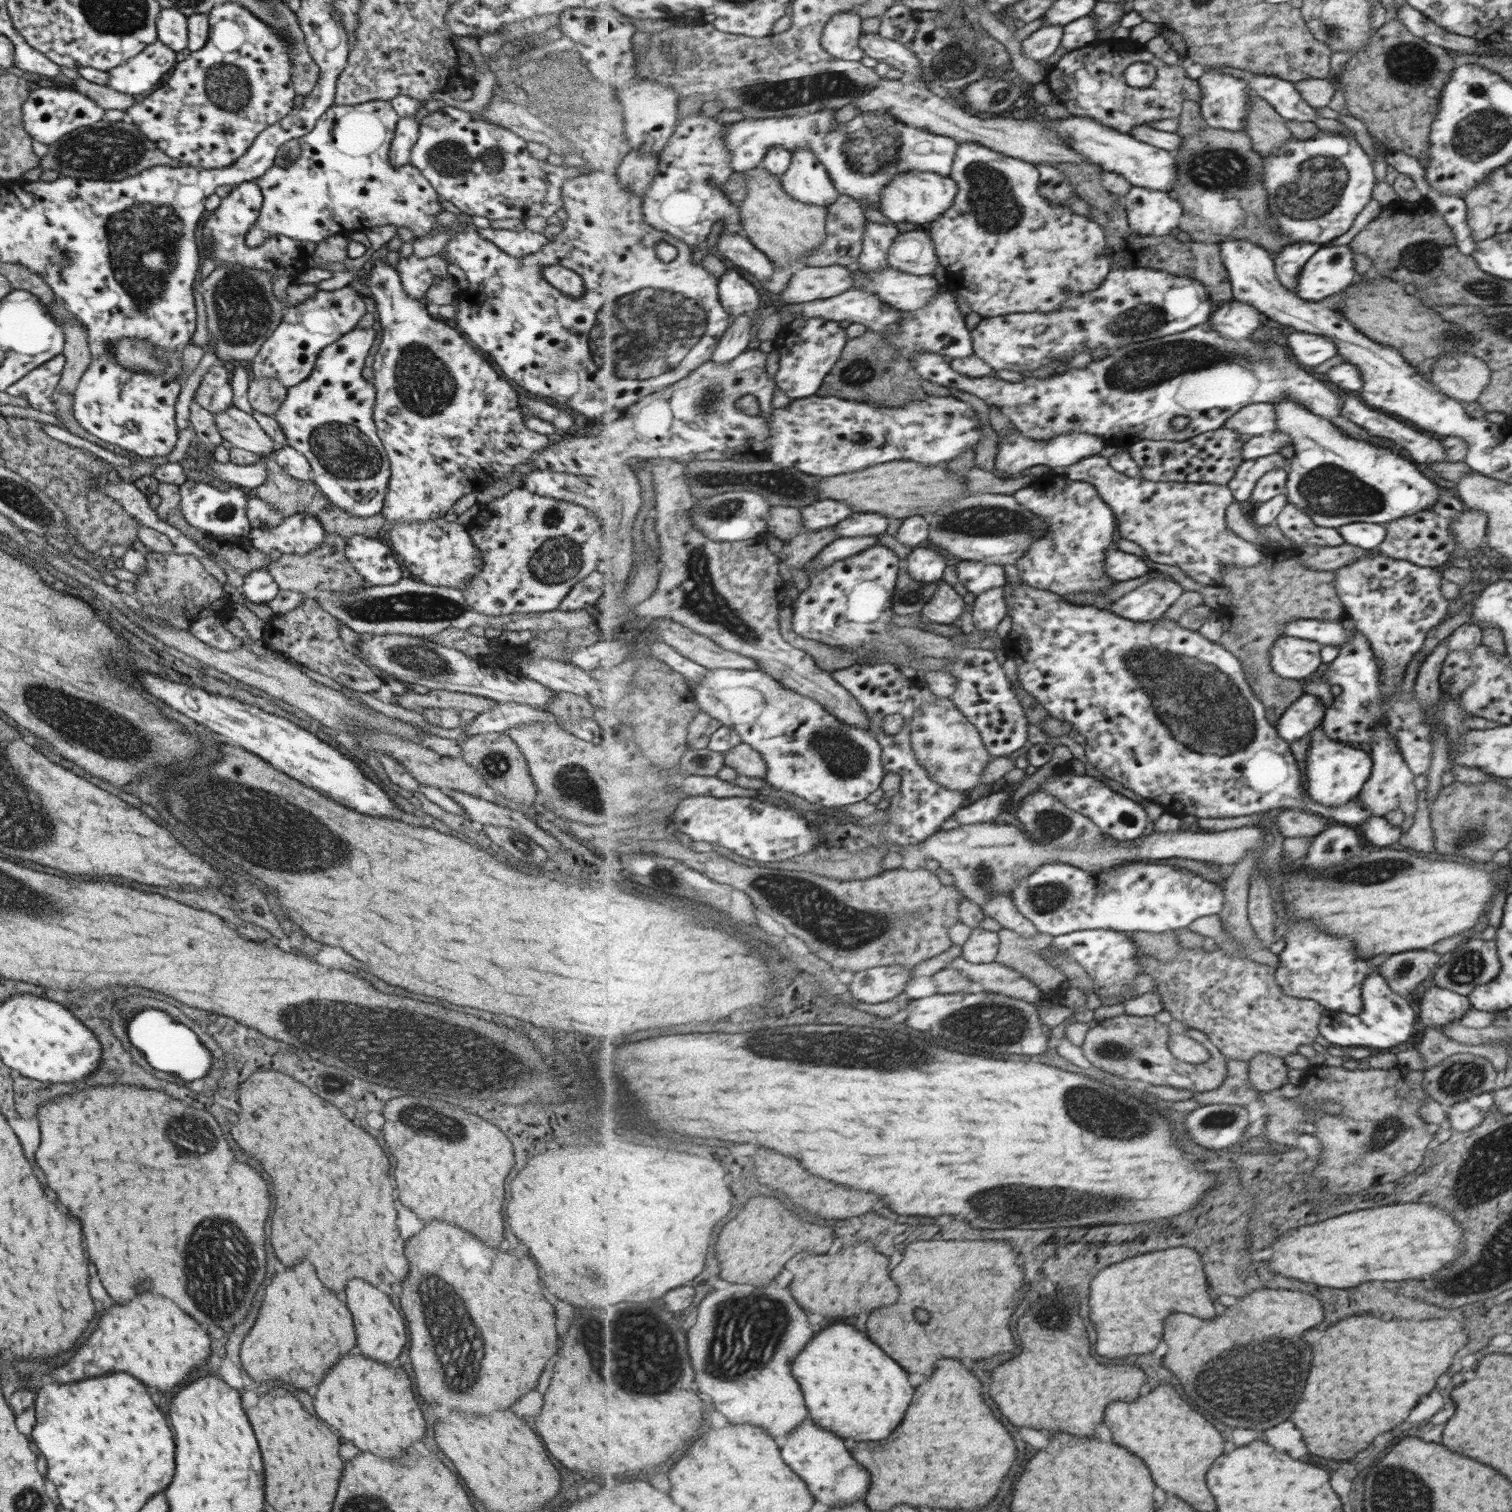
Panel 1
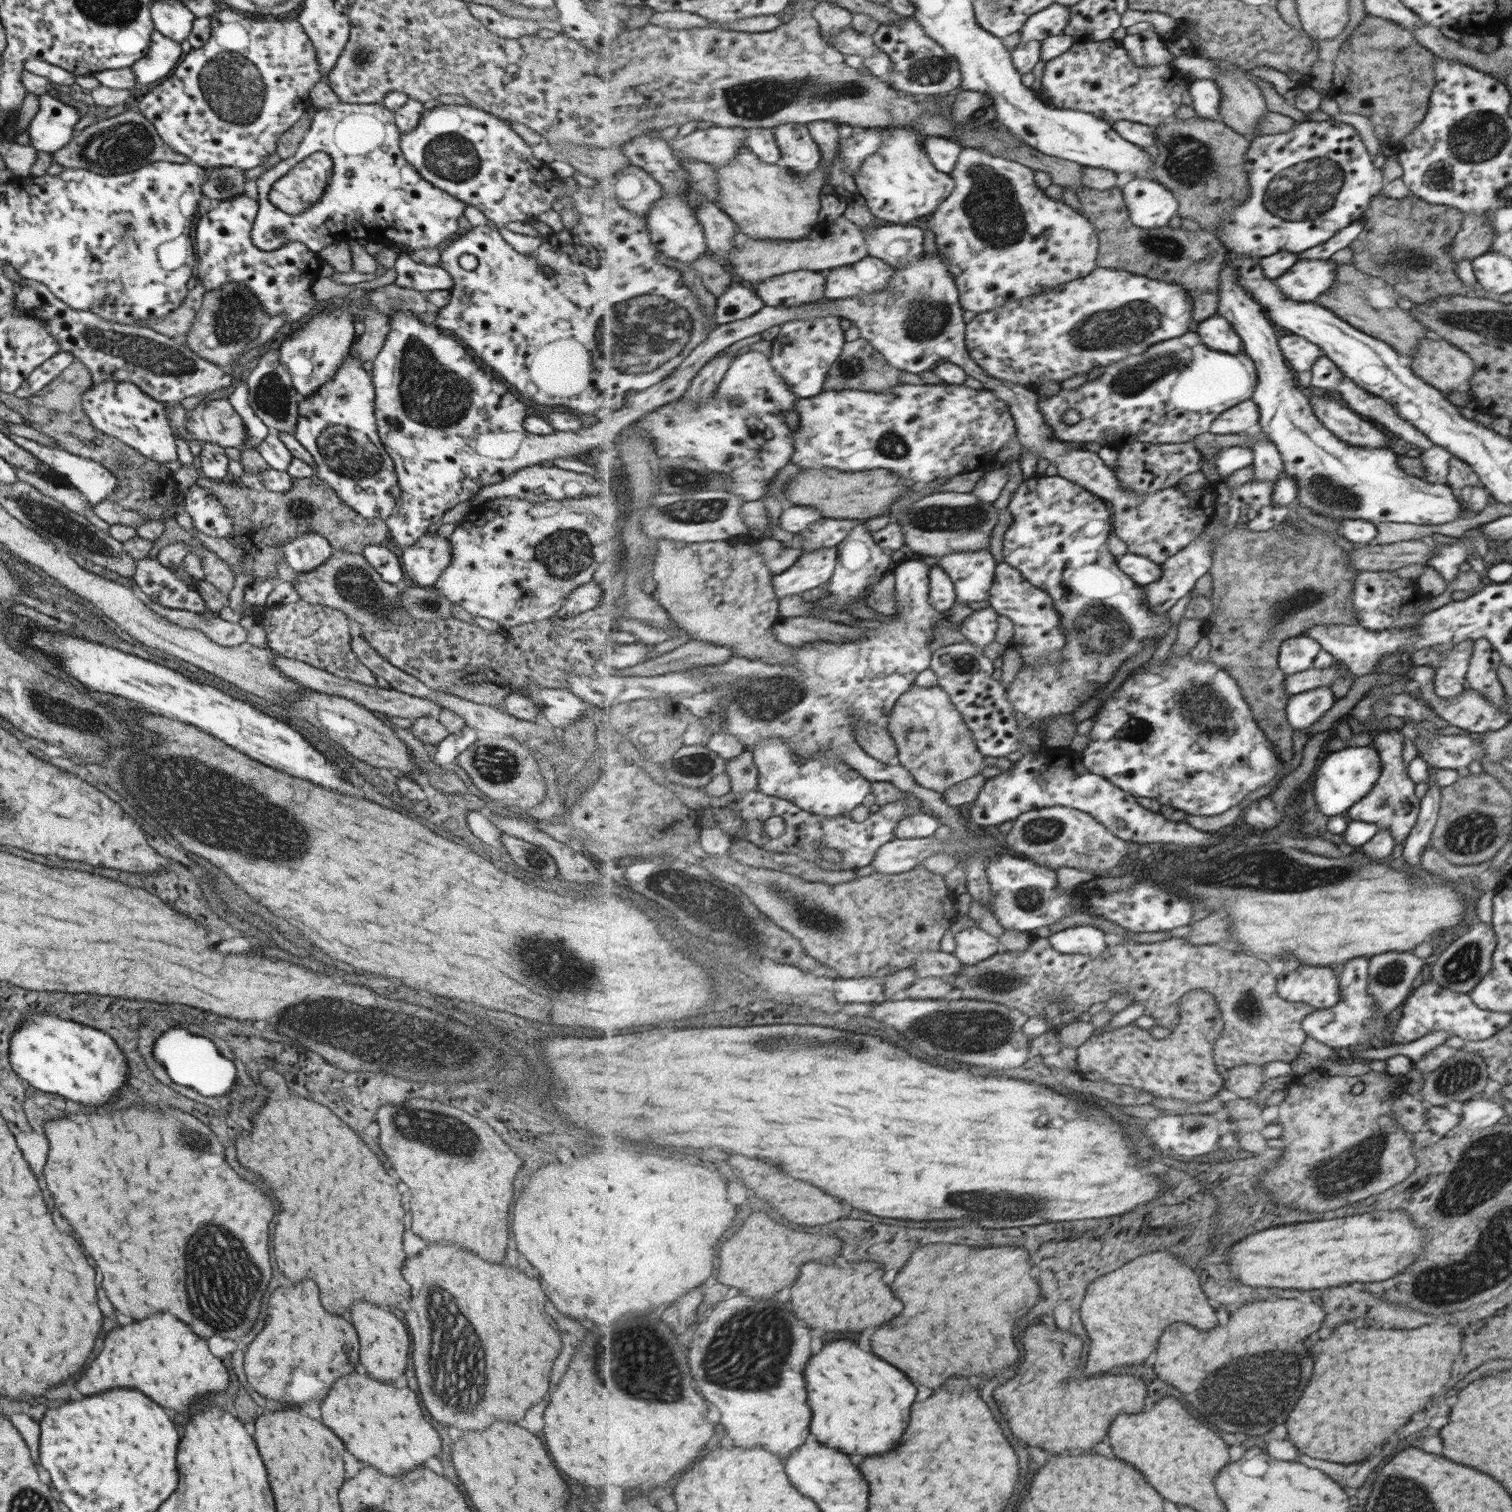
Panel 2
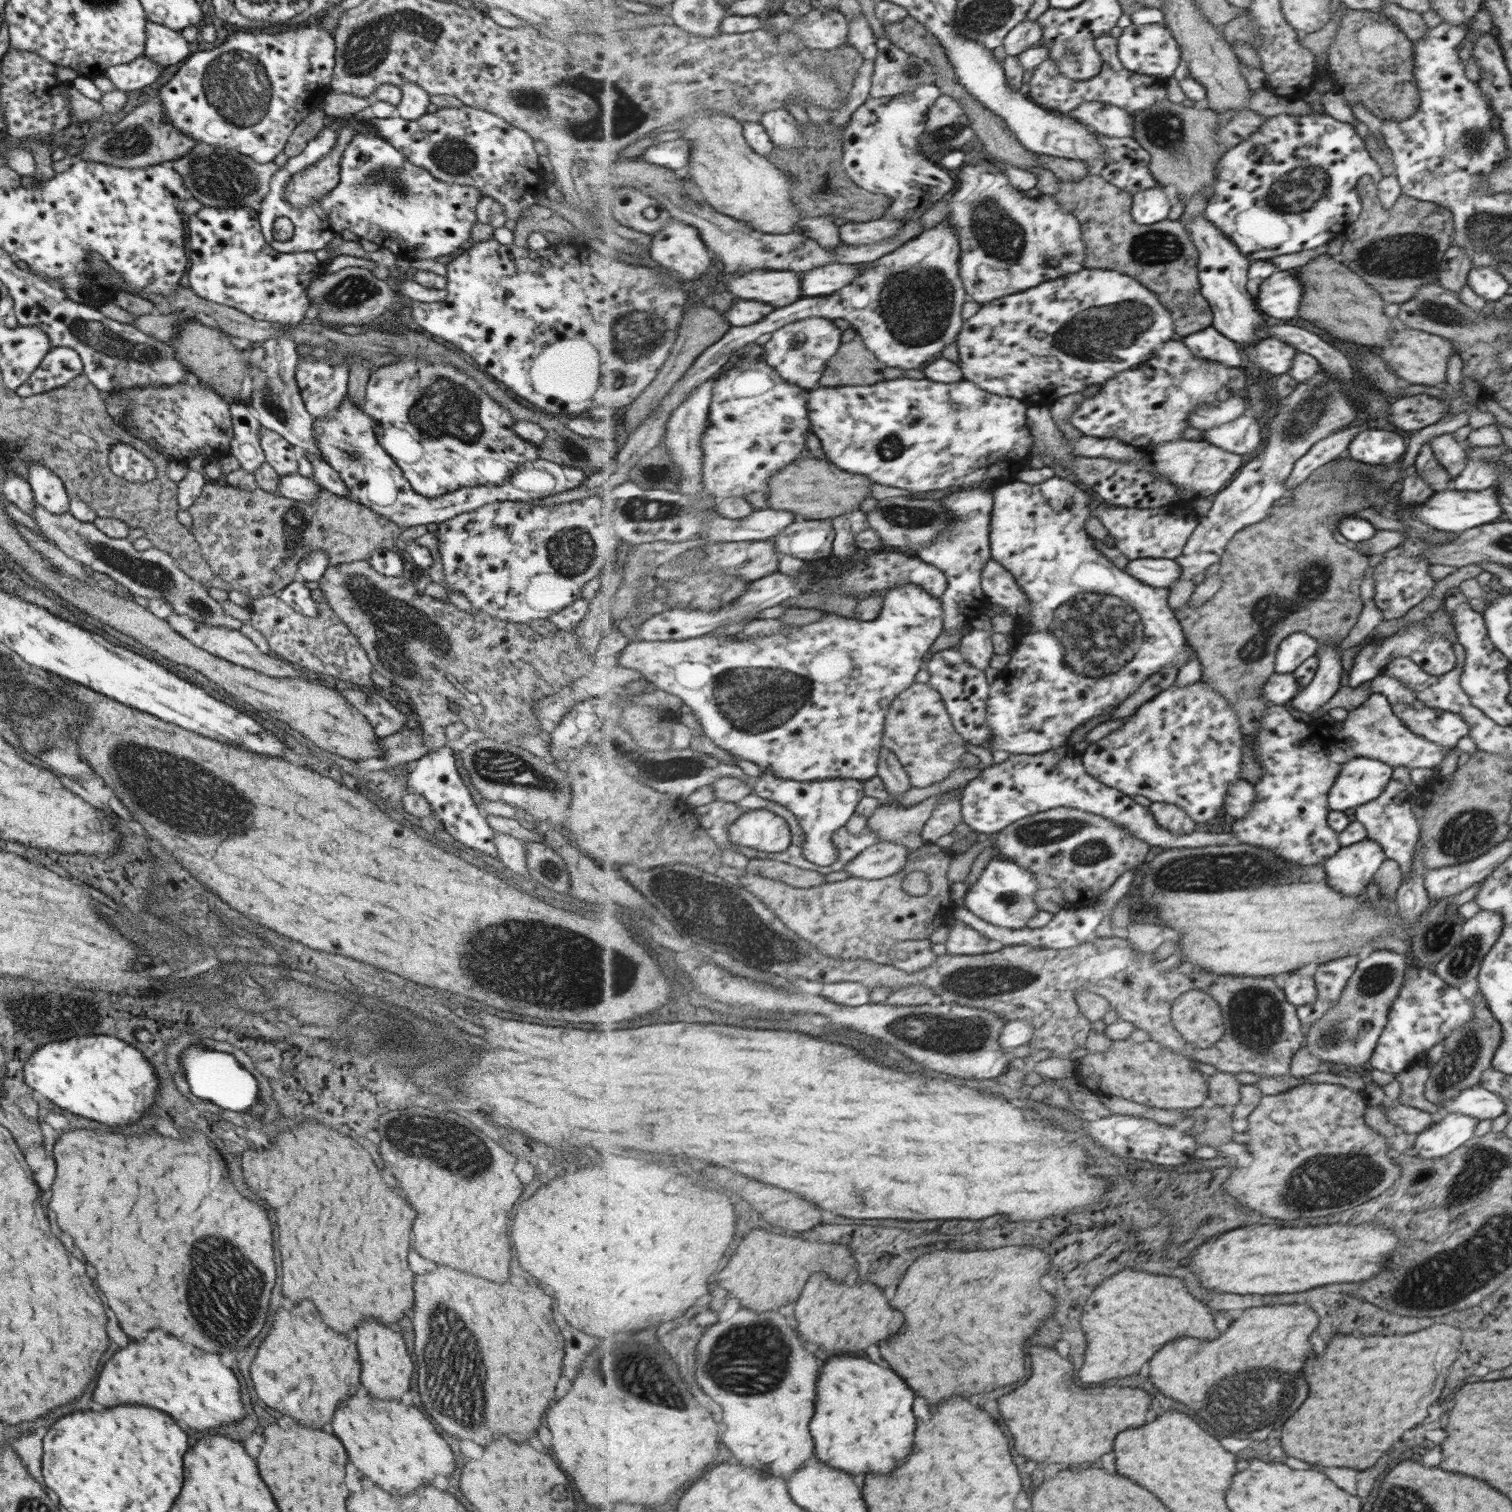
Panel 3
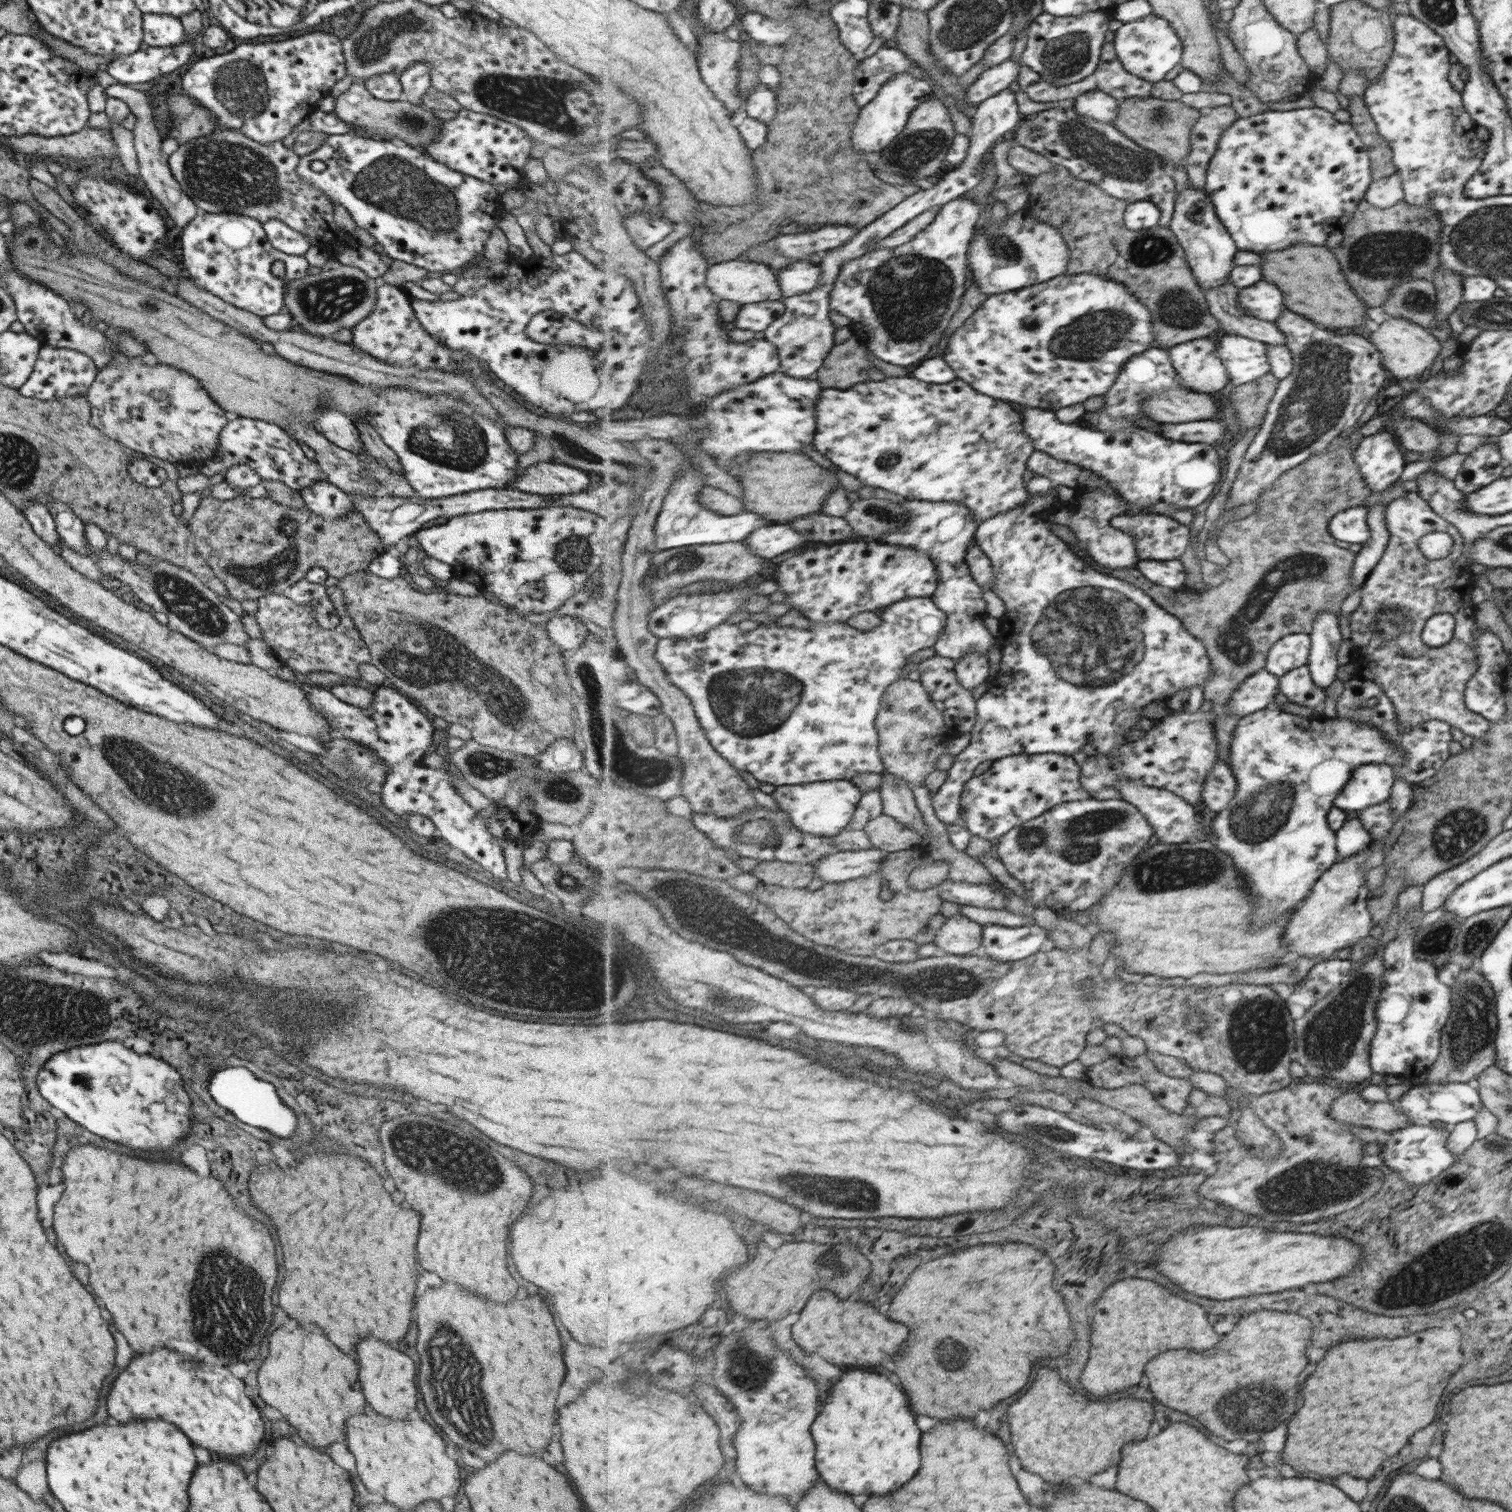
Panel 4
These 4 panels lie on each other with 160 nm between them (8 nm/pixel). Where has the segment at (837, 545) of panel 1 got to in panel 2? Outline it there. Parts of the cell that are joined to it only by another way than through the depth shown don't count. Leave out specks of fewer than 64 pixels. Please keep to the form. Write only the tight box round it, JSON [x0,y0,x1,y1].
[774,546,838,599]

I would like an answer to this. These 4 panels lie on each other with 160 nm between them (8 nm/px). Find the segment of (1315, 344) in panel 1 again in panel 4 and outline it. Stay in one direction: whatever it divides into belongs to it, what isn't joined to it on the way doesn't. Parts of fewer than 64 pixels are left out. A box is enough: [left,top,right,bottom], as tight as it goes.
[1217,335,1270,387]

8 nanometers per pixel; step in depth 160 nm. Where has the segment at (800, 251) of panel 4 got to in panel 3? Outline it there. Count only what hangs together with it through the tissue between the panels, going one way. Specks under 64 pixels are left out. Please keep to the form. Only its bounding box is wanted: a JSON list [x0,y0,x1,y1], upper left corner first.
[840,219,903,245]

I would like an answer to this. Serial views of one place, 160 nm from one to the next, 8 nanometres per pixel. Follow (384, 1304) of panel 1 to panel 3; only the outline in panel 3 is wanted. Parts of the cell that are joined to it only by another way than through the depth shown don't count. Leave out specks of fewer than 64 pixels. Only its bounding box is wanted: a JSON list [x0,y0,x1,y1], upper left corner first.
[357,1322,413,1400]

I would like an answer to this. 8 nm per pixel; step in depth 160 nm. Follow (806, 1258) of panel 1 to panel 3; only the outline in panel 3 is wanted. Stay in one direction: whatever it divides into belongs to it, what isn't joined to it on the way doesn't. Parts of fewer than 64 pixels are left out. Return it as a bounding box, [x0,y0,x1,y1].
[793,1272,905,1354]

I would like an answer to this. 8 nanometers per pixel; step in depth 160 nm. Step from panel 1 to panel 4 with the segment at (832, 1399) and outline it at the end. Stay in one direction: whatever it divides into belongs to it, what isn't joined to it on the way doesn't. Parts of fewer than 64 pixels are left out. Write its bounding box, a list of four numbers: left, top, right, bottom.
[812,1370,921,1494]

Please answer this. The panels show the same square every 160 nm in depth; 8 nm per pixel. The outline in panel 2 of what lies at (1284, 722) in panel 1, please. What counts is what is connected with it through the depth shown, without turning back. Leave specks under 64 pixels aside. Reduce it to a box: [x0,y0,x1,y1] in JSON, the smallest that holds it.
[1286,686,1335,732]

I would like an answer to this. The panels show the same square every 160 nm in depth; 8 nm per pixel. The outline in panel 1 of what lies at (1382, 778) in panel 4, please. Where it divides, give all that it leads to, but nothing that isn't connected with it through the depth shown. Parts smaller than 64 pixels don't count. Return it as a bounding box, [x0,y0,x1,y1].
[1305,723,1373,806]

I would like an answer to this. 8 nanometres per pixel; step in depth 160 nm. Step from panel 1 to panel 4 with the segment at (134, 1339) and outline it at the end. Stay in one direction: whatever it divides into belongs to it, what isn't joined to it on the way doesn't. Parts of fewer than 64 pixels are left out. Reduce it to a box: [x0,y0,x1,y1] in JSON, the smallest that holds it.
[107,1350,263,1458]

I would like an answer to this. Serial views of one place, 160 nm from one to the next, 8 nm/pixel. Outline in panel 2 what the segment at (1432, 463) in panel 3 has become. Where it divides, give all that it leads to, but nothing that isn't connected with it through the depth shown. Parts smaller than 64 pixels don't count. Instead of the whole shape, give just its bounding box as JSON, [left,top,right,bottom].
[1335,375,1434,452]

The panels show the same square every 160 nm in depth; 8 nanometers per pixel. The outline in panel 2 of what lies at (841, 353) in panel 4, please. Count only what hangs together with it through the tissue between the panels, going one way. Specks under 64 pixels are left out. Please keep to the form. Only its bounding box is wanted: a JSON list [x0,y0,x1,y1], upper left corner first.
[824,337,902,392]

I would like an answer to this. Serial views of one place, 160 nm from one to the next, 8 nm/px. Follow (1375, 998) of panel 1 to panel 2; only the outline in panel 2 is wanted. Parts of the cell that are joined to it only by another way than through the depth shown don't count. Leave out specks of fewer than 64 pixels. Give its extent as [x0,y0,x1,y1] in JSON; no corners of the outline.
[1302,957,1387,1049]

